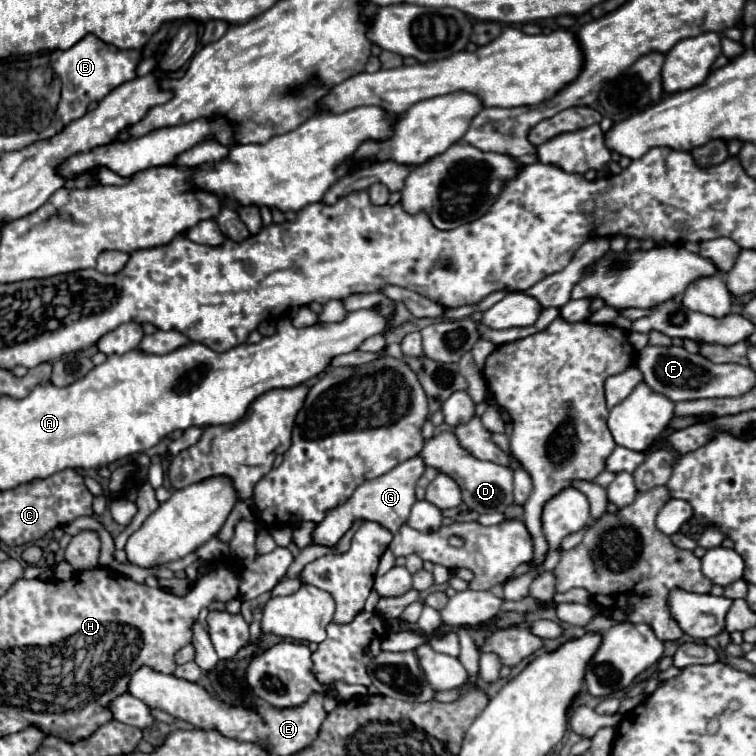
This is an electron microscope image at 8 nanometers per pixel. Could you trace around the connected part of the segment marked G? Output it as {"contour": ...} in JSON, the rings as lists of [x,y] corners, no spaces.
{"contour":[[[411,457],[403,463],[399,463],[397,467],[393,467],[389,473],[371,479],[363,485],[359,485],[355,489],[355,493],[351,495],[351,499],[347,499],[345,503],[341,503],[339,507],[333,507],[331,511],[327,511],[327,515],[323,517],[323,521],[319,521],[311,533],[311,545],[325,545],[325,547],[335,547],[339,543],[339,539],[353,527],[355,521],[375,521],[379,525],[383,525],[385,529],[389,529],[391,533],[399,531],[399,527],[407,521],[409,511],[413,507],[415,499],[415,487],[417,487],[417,479],[423,475],[425,471],[425,463],[419,457]]]}

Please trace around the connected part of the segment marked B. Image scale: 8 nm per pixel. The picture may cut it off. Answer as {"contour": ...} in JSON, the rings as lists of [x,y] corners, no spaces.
{"contour":[[[85,35],[79,43],[75,43],[67,51],[51,53],[51,67],[61,79],[61,101],[57,107],[57,115],[61,125],[69,125],[71,121],[83,117],[93,101],[101,101],[115,87],[135,79],[135,67],[141,61],[141,55],[135,51],[119,51],[109,43],[103,43],[95,35]]]}

